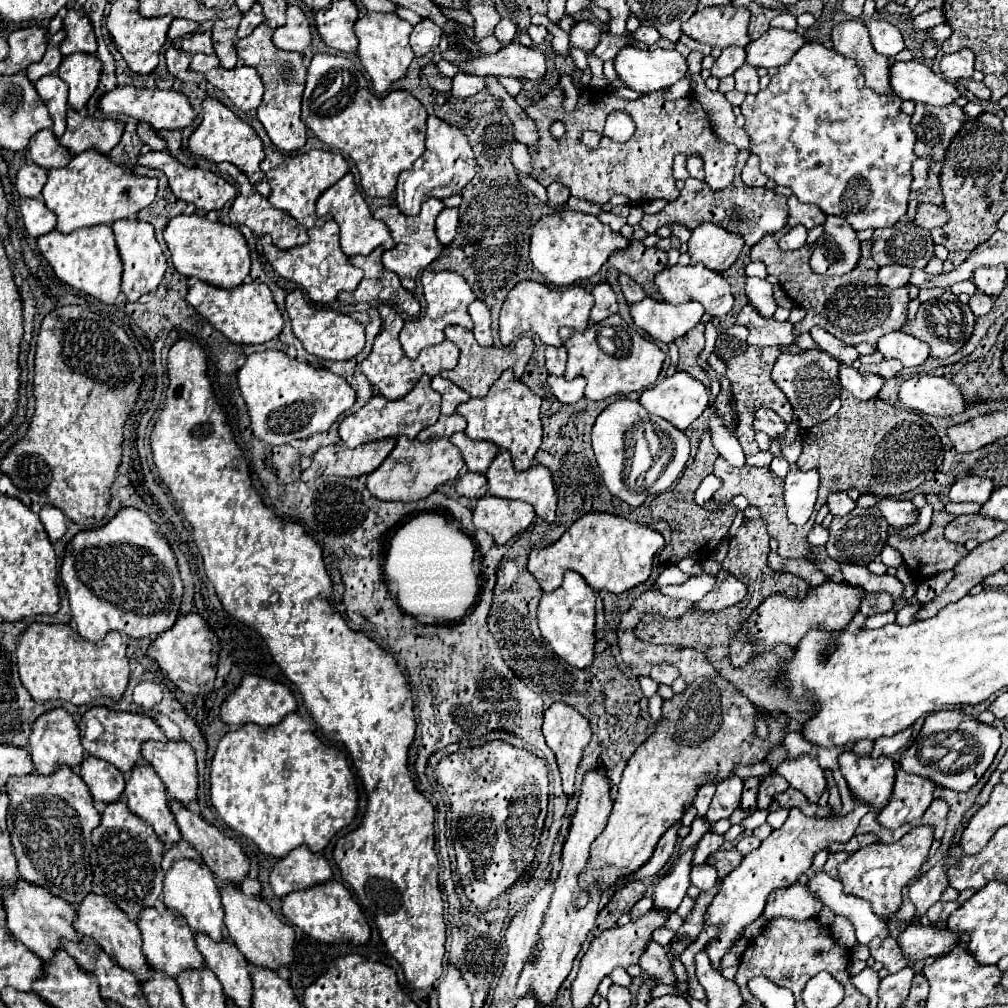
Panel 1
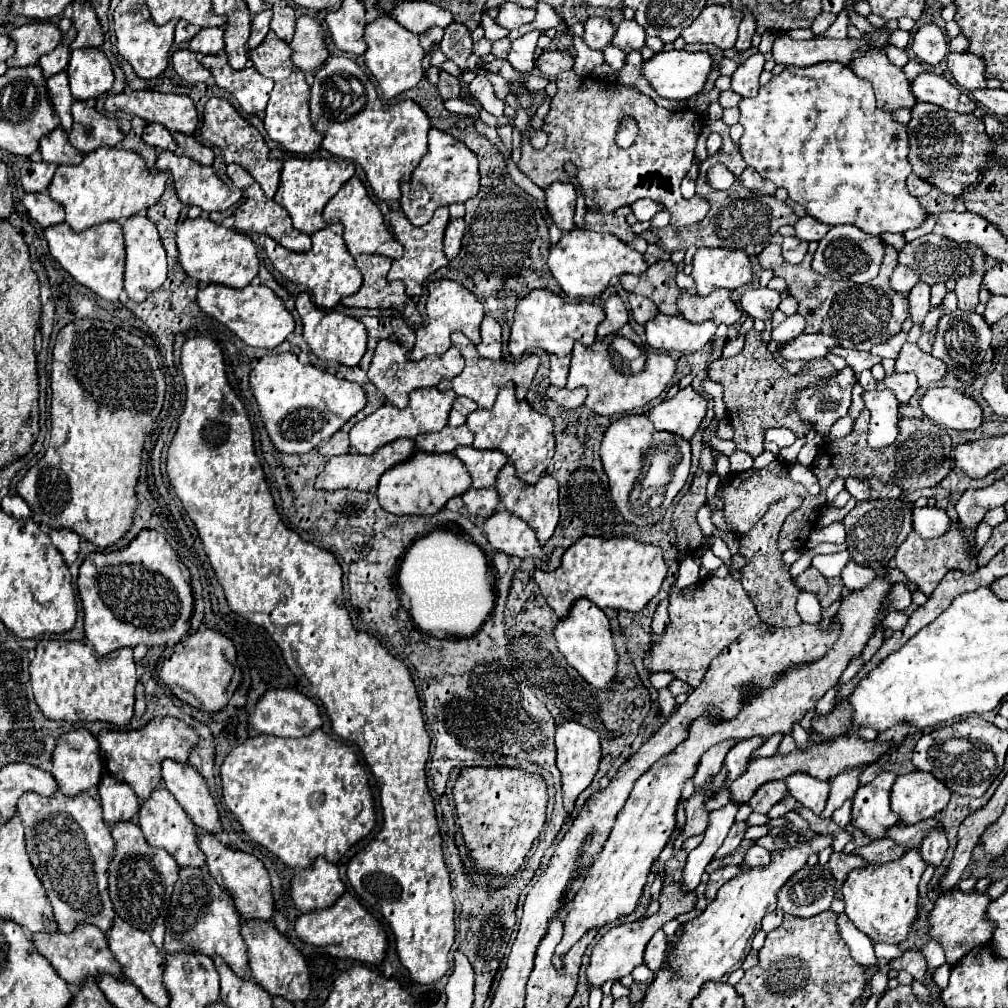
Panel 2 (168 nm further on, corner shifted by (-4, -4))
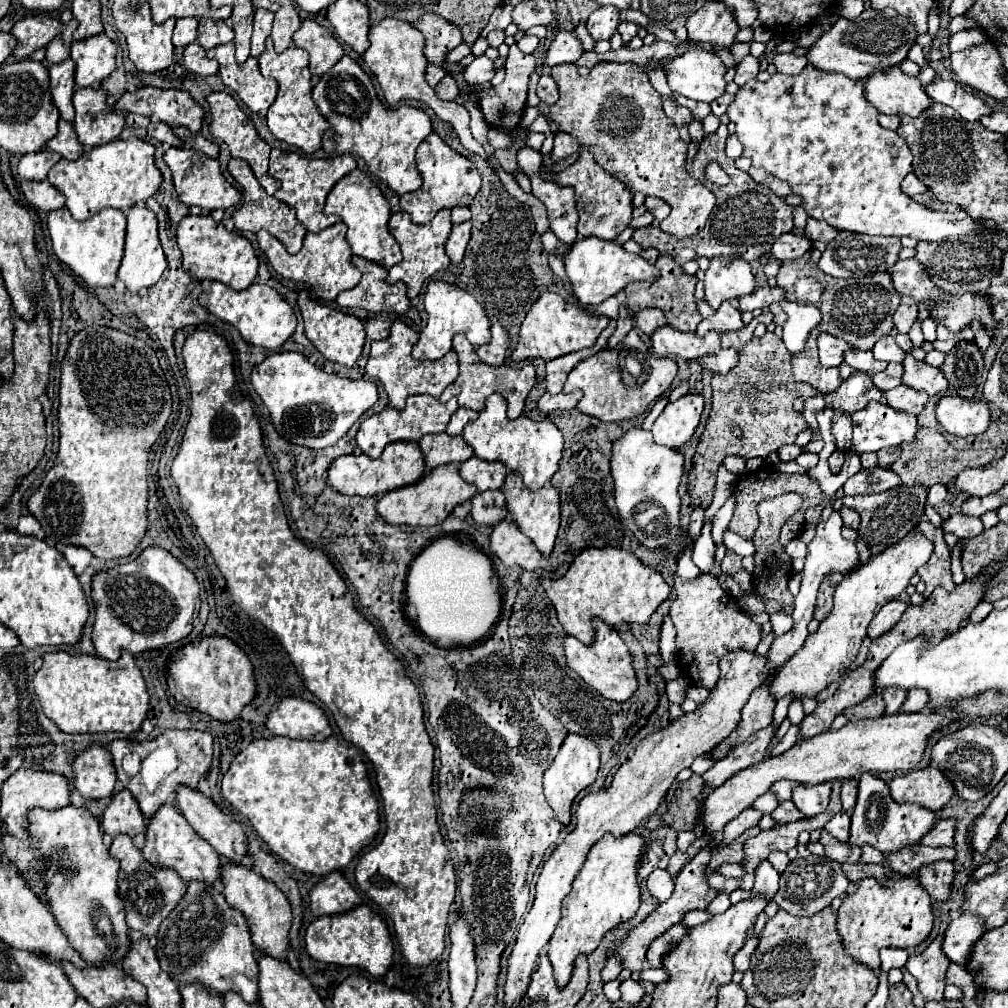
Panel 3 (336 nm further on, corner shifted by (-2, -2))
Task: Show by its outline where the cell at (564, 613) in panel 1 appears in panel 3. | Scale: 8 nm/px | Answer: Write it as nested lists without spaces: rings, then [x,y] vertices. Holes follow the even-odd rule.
[[[593,618],[593,628],[595,628],[595,638],[591,644],[583,644],[573,636],[565,636],[563,638],[563,648],[565,648],[565,658],[567,664],[597,692],[601,692],[601,696],[609,698],[609,700],[617,700],[617,702],[625,702],[627,698],[633,696],[635,688],[637,688],[637,680],[635,680],[635,672],[631,666],[631,654],[625,646],[625,642],[621,640],[621,636],[615,632],[613,626],[601,622],[601,618]]]

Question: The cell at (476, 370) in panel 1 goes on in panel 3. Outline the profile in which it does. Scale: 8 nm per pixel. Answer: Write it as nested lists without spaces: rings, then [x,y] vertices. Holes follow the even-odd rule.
[[[457,334],[453,338],[453,350],[457,352],[459,356],[459,376],[457,380],[439,396],[441,402],[447,402],[451,396],[457,396],[459,398],[459,406],[465,406],[465,408],[471,408],[471,410],[481,410],[485,406],[485,398],[491,396],[493,392],[501,392],[503,398],[507,400],[509,408],[513,408],[513,418],[519,418],[521,412],[523,412],[523,406],[525,406],[525,398],[529,394],[529,390],[533,388],[535,384],[535,368],[531,364],[523,366],[521,370],[517,368],[511,368],[507,364],[499,366],[499,368],[493,368],[485,362],[479,360],[475,348],[471,346],[471,342],[465,338],[465,334]]]

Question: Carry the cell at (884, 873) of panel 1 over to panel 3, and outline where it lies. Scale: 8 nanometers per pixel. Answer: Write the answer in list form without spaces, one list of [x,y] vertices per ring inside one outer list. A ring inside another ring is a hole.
[[[917,874],[889,878],[887,882],[877,882],[875,878],[857,880],[855,890],[843,896],[843,904],[837,912],[837,930],[849,954],[857,962],[869,968],[879,968],[879,950],[889,944],[889,948],[899,948],[893,940],[909,940],[909,948],[919,946],[933,928],[931,898],[919,884]],[[881,940],[881,946],[879,946]],[[877,944],[877,946],[875,946]]]

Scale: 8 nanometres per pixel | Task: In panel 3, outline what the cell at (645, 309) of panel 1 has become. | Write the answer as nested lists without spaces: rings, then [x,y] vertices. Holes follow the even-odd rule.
[[[669,324],[657,328],[651,336],[651,344],[653,344],[653,354],[655,356],[681,356],[685,360],[691,360],[691,358],[701,358],[701,356],[707,356],[707,354],[713,354],[721,348],[721,336],[715,332],[715,330],[709,330],[705,336],[697,336],[695,332],[681,332]]]

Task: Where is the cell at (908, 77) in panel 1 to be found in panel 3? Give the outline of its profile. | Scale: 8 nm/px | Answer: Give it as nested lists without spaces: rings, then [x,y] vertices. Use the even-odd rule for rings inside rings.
[[[935,78],[933,84],[925,86],[925,92],[933,102],[951,106],[965,120],[979,120],[983,114],[991,114],[991,110],[985,106],[985,102],[977,94],[967,92],[955,80]]]

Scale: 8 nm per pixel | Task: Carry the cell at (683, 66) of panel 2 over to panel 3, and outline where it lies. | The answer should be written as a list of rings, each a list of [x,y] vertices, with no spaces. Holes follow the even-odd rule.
[[[691,50],[665,64],[673,92],[701,102],[713,102],[725,92],[725,64],[707,50]]]

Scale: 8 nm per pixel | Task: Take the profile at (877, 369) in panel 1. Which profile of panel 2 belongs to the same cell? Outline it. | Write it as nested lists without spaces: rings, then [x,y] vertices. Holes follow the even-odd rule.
[[[893,374],[893,376],[887,376],[883,382],[877,382],[877,388],[891,390],[897,396],[897,400],[901,404],[905,404],[905,402],[909,402],[913,398],[919,384],[917,384],[913,374]]]

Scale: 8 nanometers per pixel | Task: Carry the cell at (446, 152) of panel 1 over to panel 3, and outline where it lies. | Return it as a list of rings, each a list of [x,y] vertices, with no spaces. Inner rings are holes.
[[[431,132],[417,148],[417,170],[423,178],[421,188],[399,198],[401,210],[407,212],[415,224],[427,224],[441,208],[469,206],[481,186],[481,176],[475,164],[453,148],[449,148],[435,132]]]

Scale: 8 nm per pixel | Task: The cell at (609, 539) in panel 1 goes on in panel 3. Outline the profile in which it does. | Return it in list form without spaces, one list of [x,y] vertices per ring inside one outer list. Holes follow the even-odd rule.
[[[593,546],[587,550],[583,548],[577,554],[565,576],[559,580],[541,578],[541,586],[545,588],[565,632],[581,642],[593,640],[591,616],[599,616],[609,626],[619,626],[621,622],[645,624],[671,592],[663,576],[651,566],[645,566],[633,552]]]

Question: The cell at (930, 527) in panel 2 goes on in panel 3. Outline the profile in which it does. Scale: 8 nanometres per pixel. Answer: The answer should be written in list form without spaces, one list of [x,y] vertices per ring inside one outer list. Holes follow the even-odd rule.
[[[955,514],[955,516],[949,516],[947,520],[943,520],[941,530],[947,534],[955,534],[959,538],[969,538],[969,536],[981,534],[983,524],[979,518],[965,518],[963,514]]]

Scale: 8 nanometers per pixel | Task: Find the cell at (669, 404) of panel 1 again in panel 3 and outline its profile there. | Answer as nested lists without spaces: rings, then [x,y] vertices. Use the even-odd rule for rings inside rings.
[[[685,394],[669,402],[653,424],[653,438],[657,444],[681,448],[695,432],[703,412],[703,398],[699,394]]]

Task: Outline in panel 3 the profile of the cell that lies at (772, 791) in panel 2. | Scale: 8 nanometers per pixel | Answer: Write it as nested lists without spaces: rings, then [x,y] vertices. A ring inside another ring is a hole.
[[[781,780],[781,782],[777,782],[777,784],[771,786],[771,792],[777,794],[777,800],[779,800],[779,802],[785,802],[785,800],[791,800],[791,788],[793,788],[793,786],[795,786],[795,784],[789,782],[789,780]]]

